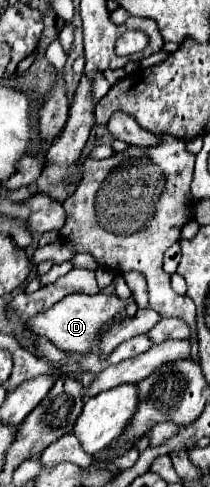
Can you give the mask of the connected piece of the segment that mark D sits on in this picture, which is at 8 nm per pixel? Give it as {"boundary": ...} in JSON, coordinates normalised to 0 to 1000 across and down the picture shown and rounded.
{"boundary":[[[333,604],[314,608],[295,620],[257,624],[238,637],[219,637],[210,645],[171,649],[162,661],[143,661],[143,678],[162,678],[162,686],[229,694],[238,702],[257,702],[267,715],[343,723],[343,727],[419,727],[448,710],[448,698],[486,686],[486,669],[533,665],[552,645],[581,645],[600,637],[600,628],[629,620],[629,612],[581,616],[552,604],[457,604],[457,608],[410,608],[410,604]]]}

